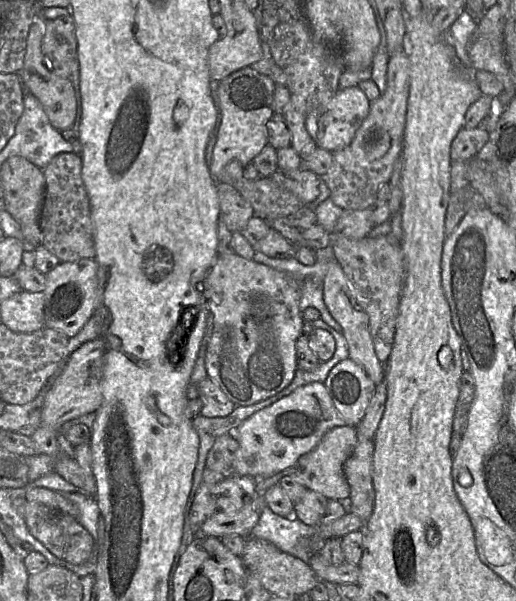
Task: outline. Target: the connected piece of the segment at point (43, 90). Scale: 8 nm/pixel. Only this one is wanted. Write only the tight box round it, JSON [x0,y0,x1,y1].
[18,17,76,132]

